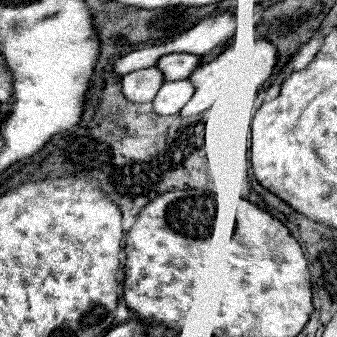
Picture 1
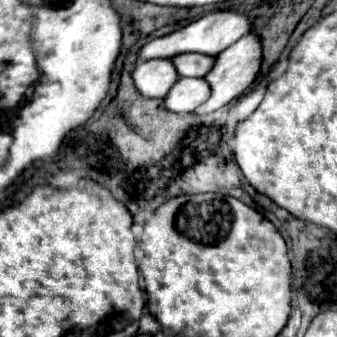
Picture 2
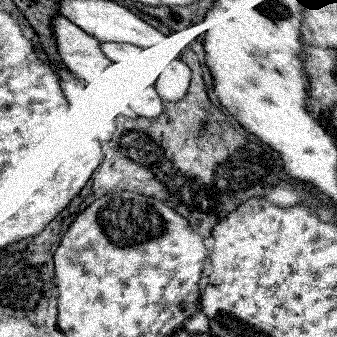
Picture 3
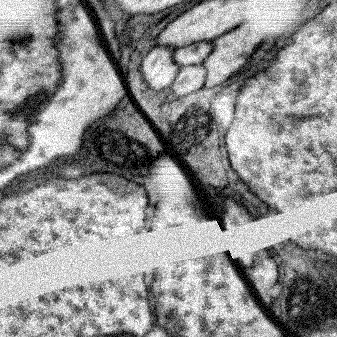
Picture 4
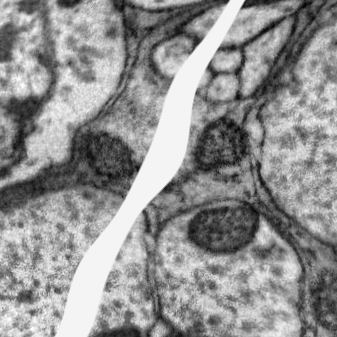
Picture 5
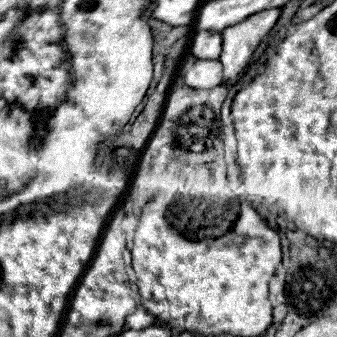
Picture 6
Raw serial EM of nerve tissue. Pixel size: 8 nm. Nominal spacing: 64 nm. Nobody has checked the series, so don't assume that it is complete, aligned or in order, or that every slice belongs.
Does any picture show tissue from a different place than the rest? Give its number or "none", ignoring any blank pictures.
none

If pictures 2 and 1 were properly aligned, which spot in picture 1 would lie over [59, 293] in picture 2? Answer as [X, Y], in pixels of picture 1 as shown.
[47, 293]

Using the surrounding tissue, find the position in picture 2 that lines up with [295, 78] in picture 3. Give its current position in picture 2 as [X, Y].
[53, 64]

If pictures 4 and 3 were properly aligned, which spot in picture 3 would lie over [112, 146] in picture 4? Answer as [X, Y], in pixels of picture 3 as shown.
[242, 171]

